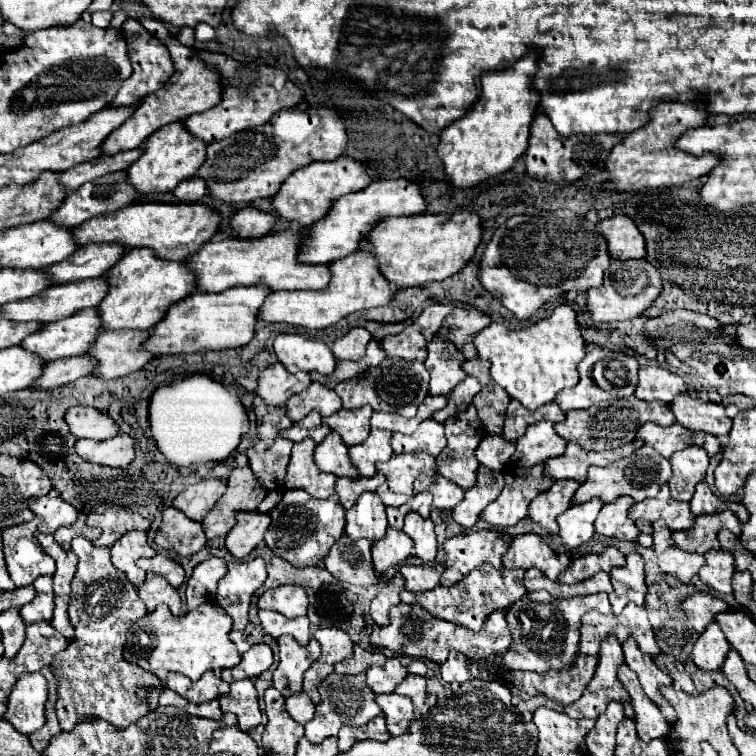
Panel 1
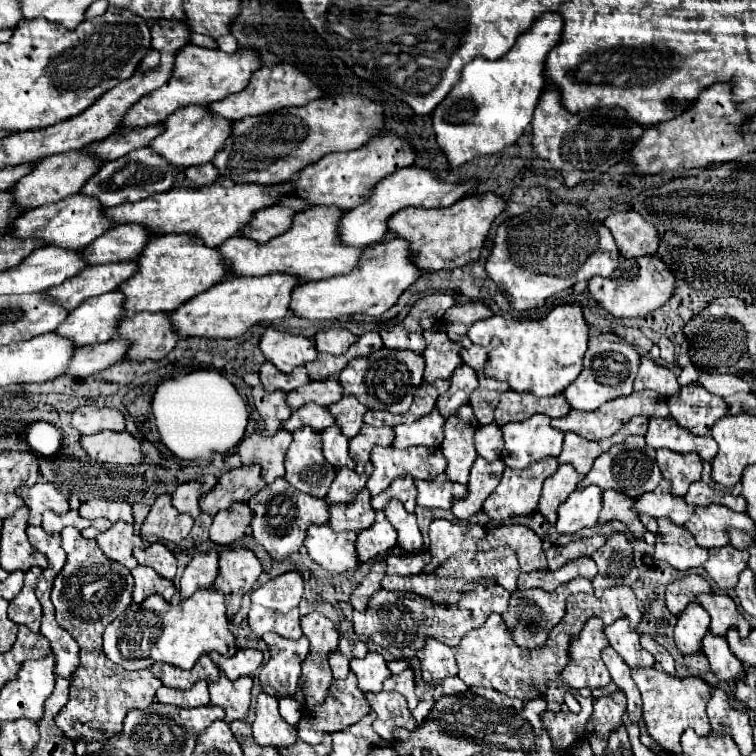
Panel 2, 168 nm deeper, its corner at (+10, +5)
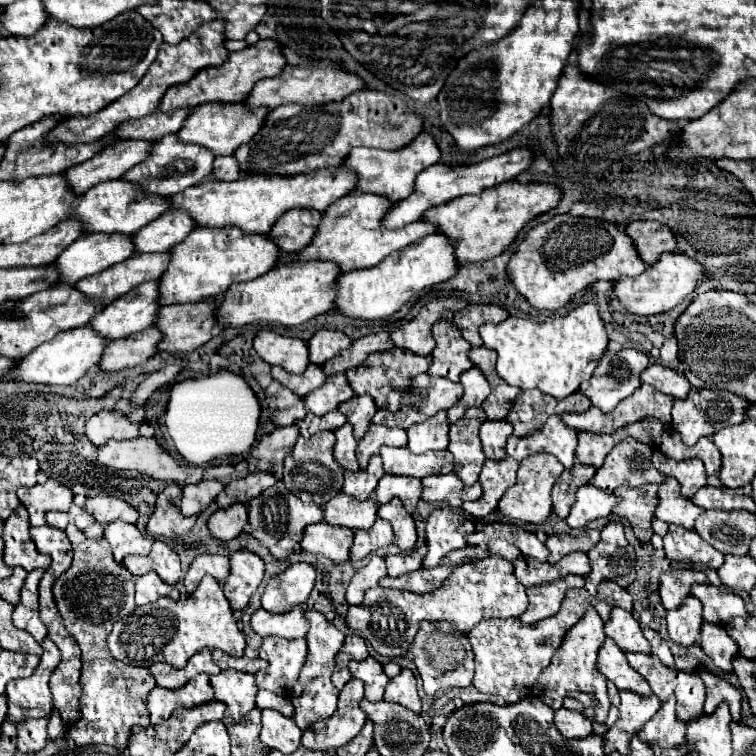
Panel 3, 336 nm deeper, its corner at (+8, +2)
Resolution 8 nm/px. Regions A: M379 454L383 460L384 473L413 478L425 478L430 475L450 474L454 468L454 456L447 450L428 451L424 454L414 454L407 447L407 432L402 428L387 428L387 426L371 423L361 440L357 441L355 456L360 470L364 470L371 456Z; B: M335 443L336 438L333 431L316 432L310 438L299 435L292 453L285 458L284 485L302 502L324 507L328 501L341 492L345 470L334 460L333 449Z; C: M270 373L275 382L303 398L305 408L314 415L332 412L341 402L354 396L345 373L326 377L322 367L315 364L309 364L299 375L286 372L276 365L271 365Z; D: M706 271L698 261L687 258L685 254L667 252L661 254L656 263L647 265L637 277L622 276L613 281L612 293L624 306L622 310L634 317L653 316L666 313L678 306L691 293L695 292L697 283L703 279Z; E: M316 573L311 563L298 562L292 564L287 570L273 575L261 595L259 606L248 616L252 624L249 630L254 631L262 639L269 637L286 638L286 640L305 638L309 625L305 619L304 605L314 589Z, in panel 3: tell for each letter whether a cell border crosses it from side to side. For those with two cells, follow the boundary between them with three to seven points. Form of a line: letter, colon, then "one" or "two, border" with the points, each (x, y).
A: two, border (406, 447), (383, 445), (379, 449), (379, 453)
B: one
C: two, border (327, 377), (319, 387), (302, 397)
D: one
E: two, border (259, 606), (275, 614), (284, 613), (299, 604), (303, 606)

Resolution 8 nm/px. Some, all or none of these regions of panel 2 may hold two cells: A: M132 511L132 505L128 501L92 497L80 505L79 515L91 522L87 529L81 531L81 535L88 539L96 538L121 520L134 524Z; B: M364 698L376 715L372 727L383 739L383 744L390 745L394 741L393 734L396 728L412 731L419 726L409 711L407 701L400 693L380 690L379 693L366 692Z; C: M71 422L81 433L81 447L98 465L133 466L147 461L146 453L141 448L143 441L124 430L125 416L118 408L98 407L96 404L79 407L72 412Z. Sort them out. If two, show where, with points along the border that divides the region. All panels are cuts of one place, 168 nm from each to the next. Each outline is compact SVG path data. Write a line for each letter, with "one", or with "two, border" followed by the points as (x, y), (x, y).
A: one
B: one
C: two, border (124, 431), (105, 429), (81, 436)

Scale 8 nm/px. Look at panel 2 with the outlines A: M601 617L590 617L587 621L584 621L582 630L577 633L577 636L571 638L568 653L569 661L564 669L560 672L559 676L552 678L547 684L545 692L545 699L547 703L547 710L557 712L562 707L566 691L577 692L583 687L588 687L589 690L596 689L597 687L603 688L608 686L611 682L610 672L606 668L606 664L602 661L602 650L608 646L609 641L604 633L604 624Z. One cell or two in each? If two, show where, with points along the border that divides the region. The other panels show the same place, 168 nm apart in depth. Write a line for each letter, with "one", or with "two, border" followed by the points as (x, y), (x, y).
A: one

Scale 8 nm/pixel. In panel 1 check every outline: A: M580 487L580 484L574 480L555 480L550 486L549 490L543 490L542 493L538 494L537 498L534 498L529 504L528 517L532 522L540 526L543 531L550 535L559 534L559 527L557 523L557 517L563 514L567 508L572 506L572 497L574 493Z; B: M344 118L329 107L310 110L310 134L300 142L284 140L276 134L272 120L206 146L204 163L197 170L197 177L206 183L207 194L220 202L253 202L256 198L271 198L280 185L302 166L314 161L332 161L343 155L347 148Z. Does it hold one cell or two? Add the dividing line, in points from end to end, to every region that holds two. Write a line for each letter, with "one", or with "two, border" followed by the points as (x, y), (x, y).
A: one
B: one

